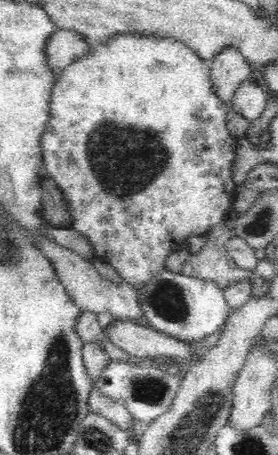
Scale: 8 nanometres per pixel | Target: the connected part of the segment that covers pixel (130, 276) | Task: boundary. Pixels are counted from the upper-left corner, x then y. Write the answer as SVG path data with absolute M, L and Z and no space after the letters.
M125 33L125 35L113 35L111 39L107 39L105 43L97 45L89 49L87 55L83 55L81 59L77 59L71 66L68 66L62 73L61 77L56 79L54 88L51 92L50 99L50 118L46 123L45 131L43 132L40 141L40 152L42 160L44 161L45 171L47 177L53 178L57 187L62 191L66 202L69 203L70 214L72 220L70 221L70 228L82 233L89 241L90 245L95 250L96 257L102 259L111 267L115 268L120 281L127 283L141 290L148 282L151 282L157 275L160 275L164 269L165 272L168 269L165 267L165 259L169 257L170 253L175 253L177 249L185 248L187 239L193 237L193 235L208 234L212 228L215 228L219 223L224 221L226 214L229 213L232 208L232 203L236 193L236 182L232 177L232 167L237 153L237 138L233 138L229 130L227 130L227 112L229 110L228 105L214 92L211 80L210 80L210 67L211 63L208 60L201 59L190 47L187 47L184 43L171 39L170 37L139 37L138 35L131 35Z

